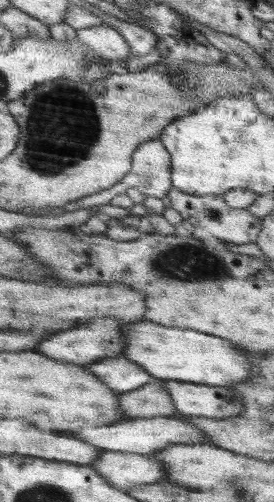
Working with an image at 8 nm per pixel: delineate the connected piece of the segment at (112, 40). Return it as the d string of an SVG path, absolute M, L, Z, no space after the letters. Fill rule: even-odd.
M92 26L77 30L76 38L112 63L130 58L130 46L120 32L111 26Z

